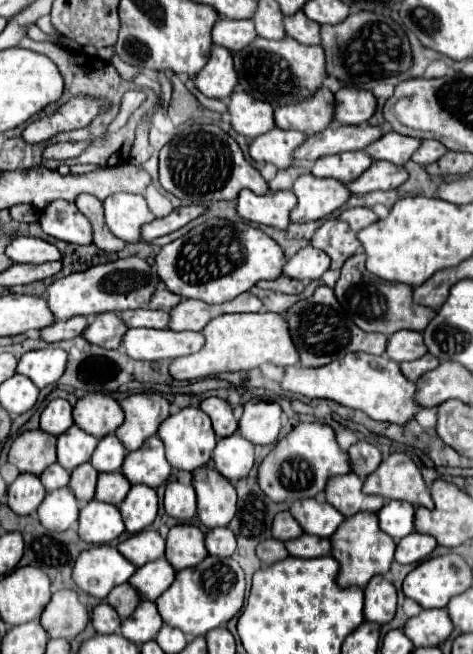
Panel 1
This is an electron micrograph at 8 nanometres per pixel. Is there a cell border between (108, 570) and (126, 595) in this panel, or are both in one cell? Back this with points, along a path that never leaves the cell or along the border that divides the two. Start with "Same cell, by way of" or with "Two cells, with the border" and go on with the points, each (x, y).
Two cells, with the border (105, 601), (106, 596), (108, 596), (108, 594), (110, 594), (110, 592), (116, 586), (128, 583)

